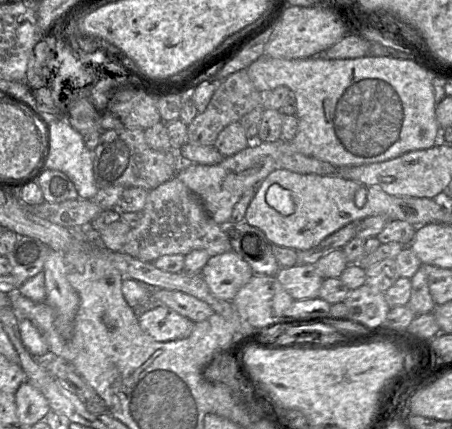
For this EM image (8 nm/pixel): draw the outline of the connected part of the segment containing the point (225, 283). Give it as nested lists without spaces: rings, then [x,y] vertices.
[[[233,251],[210,257],[202,274],[211,293],[226,301],[232,301],[255,275],[249,265]]]

